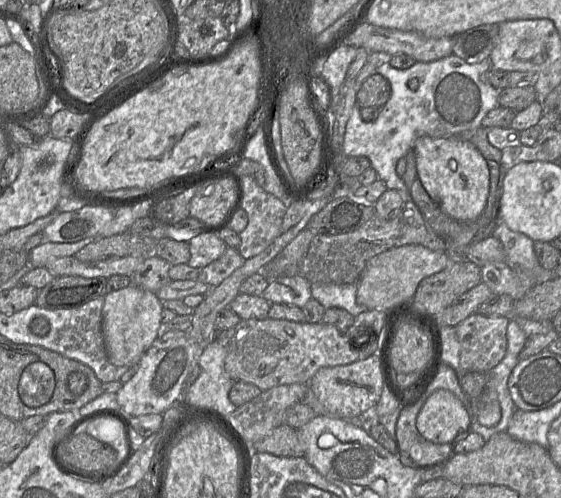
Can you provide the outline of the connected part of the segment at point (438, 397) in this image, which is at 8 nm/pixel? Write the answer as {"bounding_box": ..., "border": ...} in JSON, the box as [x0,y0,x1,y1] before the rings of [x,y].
{"bounding_box":[416,391,471,444],"border":[[[434,391],[424,402],[416,418],[419,433],[427,440],[445,444],[464,439],[471,419],[461,400],[451,391]]]}

